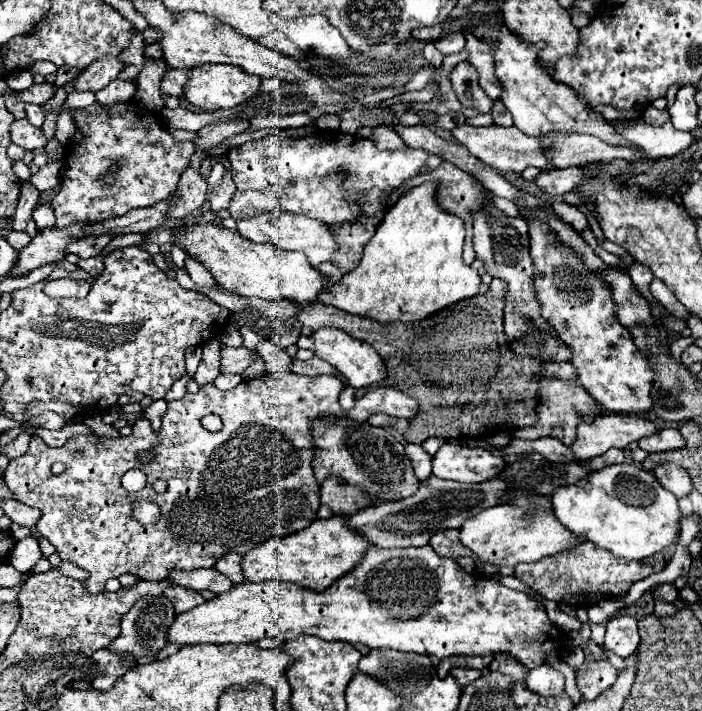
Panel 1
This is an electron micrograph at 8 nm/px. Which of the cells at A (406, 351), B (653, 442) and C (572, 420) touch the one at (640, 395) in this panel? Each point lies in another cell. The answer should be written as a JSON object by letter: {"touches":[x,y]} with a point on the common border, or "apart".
{"A":{"touches":[576,371]},"B":"apart","C":{"touches":[591,396]}}

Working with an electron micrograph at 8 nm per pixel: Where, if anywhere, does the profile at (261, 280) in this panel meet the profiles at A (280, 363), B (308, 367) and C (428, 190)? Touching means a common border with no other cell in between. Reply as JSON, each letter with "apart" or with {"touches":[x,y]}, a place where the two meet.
{"A":"apart","B":"apart","C":{"touches":[325,291]}}

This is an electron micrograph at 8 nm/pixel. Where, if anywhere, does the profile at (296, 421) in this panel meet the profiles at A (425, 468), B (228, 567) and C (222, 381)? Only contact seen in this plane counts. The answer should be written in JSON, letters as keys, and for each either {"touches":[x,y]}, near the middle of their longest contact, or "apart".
{"A":"apart","B":{"touches":[227,553]},"C":{"touches":[226,389]}}

